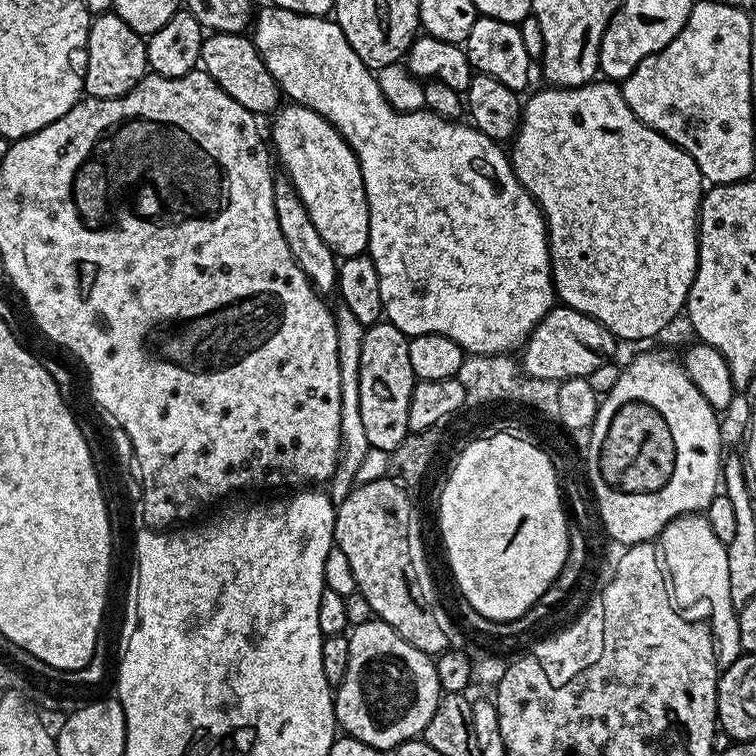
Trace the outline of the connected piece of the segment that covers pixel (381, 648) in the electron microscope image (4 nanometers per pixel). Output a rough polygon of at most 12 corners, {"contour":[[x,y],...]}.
{"contour":[[355,625],[337,725],[381,750],[417,739],[442,695],[433,657]]}

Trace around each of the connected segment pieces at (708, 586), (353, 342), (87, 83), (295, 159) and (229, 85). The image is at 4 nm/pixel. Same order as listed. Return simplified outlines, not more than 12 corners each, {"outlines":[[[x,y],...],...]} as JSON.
{"outlines":[[[707,515],[677,516],[658,552],[671,591],[705,600],[716,663],[742,654],[726,546]],[[343,302],[338,334],[340,460],[328,481],[339,506],[352,492],[370,449],[358,405],[365,325]],[[115,11],[88,25],[84,92],[125,96],[148,49]],[[285,103],[270,144],[337,257],[368,247],[354,150],[322,114]],[[205,35],[200,64],[246,110],[282,93],[247,35]]]}

